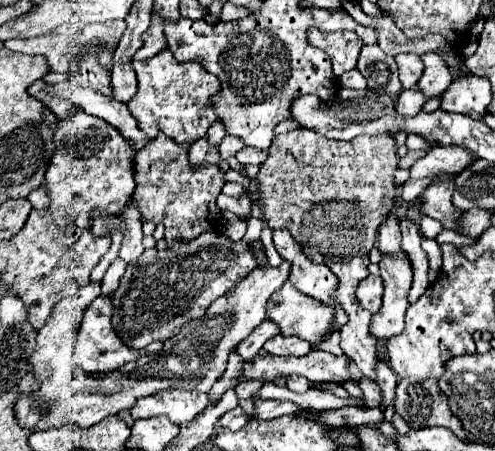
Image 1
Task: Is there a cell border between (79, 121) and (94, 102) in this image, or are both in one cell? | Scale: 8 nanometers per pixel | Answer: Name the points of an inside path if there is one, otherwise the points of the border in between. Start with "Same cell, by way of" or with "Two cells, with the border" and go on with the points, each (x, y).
Two cells, with the border (76, 109), (83, 110), (92, 116), (97, 116), (108, 122), (110, 126), (116, 128), (125, 140), (125, 143), (129, 144), (134, 154)

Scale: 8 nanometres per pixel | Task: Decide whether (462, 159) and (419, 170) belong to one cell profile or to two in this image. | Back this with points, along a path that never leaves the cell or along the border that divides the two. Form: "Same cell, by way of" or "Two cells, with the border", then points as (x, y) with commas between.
Same cell, by way of (441, 165)

